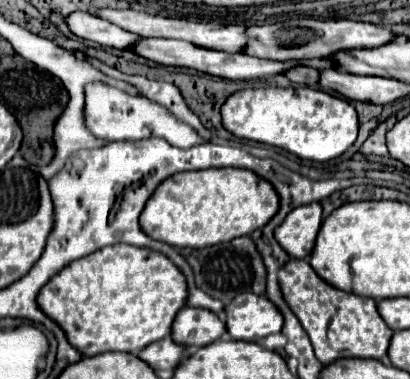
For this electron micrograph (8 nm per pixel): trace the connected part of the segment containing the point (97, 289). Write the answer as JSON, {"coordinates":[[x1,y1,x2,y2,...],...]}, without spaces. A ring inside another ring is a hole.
{"coordinates":[[128,244,106,246,102,250,96,250,94,254,84,256,82,260,68,264,68,268,56,274,38,294,40,308,64,328,68,340,72,340,72,346,78,348,84,356,96,356,110,350,134,354,140,352,148,344,172,334,174,318,186,306,186,302,186,276,176,268,176,264,170,262,170,258,162,252]]}

